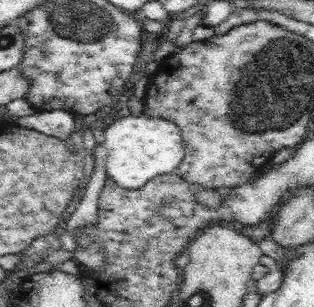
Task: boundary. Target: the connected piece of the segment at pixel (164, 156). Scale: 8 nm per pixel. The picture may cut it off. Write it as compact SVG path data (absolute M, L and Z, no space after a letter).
M127 112L119 115L106 128L106 172L122 188L142 188L144 184L162 176L176 172L178 164L185 156L181 130L172 120L149 118L146 114L131 116Z

